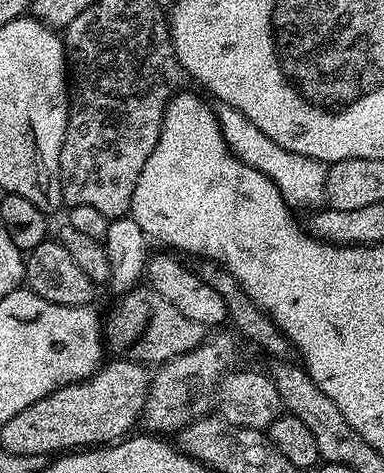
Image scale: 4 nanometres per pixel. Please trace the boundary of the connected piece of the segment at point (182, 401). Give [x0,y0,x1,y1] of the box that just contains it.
[141,332,236,436]

